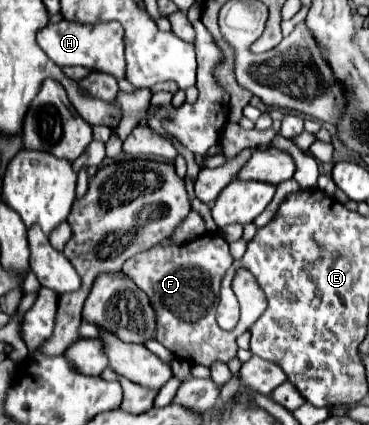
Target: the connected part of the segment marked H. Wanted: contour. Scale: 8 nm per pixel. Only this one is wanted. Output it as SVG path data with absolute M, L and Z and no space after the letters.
M73 20L49 22L37 32L37 44L41 50L61 68L65 66L85 66L91 70L107 72L115 78L125 76L125 54L123 54L123 28L117 22L107 24L81 24Z

